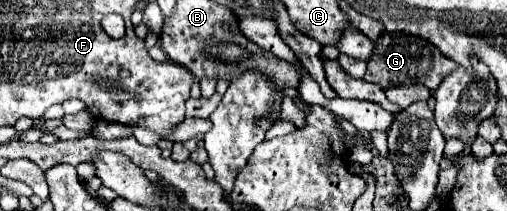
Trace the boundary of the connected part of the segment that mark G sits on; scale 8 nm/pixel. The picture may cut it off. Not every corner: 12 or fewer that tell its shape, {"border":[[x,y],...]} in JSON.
{"border":[[412,34],[374,42],[364,74],[382,90],[436,90],[456,66]]}

